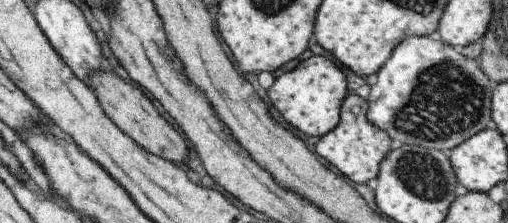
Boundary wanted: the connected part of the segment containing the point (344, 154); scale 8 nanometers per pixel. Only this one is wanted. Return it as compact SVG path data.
M348 93L341 104L339 125L333 131L321 136L314 146L319 157L327 159L336 171L355 183L367 183L375 179L379 175L379 167L387 151L390 152L391 147L395 147L391 145L394 143L391 137L387 137L385 131L381 131L377 125L373 125L367 119L367 111L369 111L367 99L355 93Z

